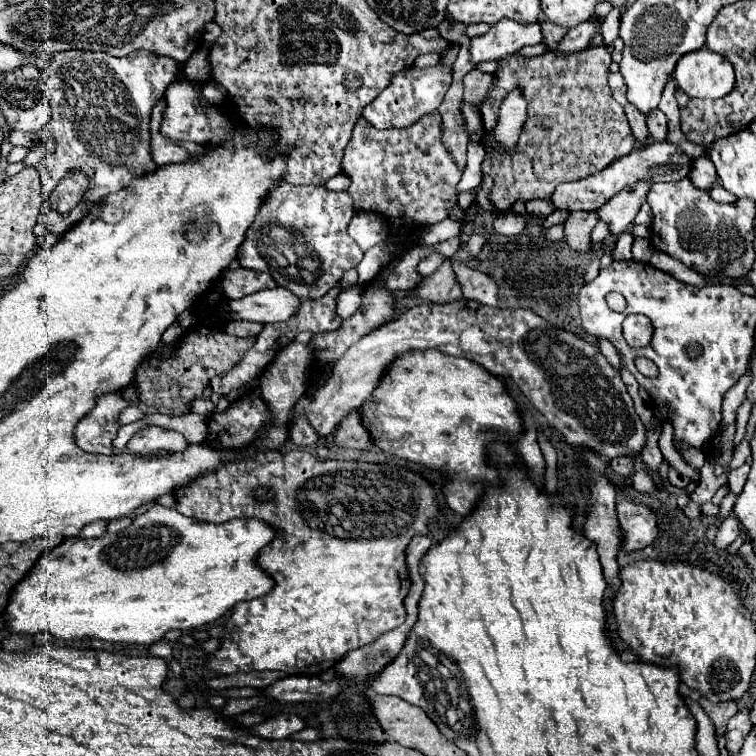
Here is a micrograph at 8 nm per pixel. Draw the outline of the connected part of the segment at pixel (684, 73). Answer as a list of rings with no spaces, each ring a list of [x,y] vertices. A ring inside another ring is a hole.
[[[708,47],[682,55],[674,77],[688,97],[702,99],[722,99],[734,89],[736,81],[730,61]]]

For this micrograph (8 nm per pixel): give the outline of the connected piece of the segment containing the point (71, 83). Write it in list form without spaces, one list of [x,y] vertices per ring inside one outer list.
[[[66,51],[52,55],[50,63],[38,63],[38,69],[42,71],[50,105],[54,107],[54,119],[46,131],[58,139],[58,151],[36,165],[42,181],[42,195],[48,197],[72,167],[86,167],[84,173],[90,177],[90,189],[86,191],[84,201],[68,215],[52,211],[48,203],[40,209],[38,223],[52,235],[62,237],[88,209],[102,203],[106,195],[116,193],[134,179],[158,169],[150,149],[150,115],[166,87],[176,81],[178,63],[170,57],[154,59],[152,55],[146,55],[146,51],[122,59],[106,53]]]

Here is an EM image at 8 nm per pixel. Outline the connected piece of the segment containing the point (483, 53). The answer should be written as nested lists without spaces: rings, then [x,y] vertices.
[[[502,19],[502,23],[490,27],[486,35],[478,35],[470,41],[470,63],[472,67],[492,61],[492,59],[504,59],[512,53],[516,53],[524,45],[536,45],[542,43],[540,25],[522,25],[514,23],[512,19]]]

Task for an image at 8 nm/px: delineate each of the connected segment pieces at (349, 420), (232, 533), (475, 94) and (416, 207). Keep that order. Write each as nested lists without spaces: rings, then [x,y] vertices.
[[[352,409],[334,429],[334,445],[348,447],[348,449],[370,449],[374,447],[374,441],[370,437],[370,431],[364,427],[360,409]]]
[[[156,503],[146,513],[134,517],[132,525],[128,529],[124,529],[122,533],[116,533],[116,535],[104,533],[104,535],[100,535],[96,539],[70,537],[64,543],[60,543],[58,547],[54,547],[48,553],[44,553],[38,559],[38,563],[32,567],[32,571],[26,575],[26,579],[22,579],[22,583],[18,583],[18,587],[14,589],[14,595],[10,597],[10,603],[6,607],[6,625],[14,633],[50,631],[54,637],[60,637],[60,639],[94,637],[94,639],[116,641],[116,643],[148,643],[148,645],[158,643],[172,629],[194,629],[194,627],[202,627],[202,625],[214,623],[222,615],[226,615],[238,601],[258,599],[258,597],[266,595],[270,589],[274,589],[274,579],[258,565],[258,555],[260,555],[260,549],[266,547],[276,535],[278,535],[278,531],[274,527],[270,527],[268,523],[260,521],[260,519],[232,519],[228,523],[214,525],[214,523],[204,523],[204,521],[186,517],[186,515],[178,513],[176,509],[168,509],[168,507],[162,507],[162,505]]]
[[[472,69],[464,77],[464,99],[462,101],[474,105],[476,113],[480,113],[482,103],[488,99],[488,95],[492,91],[492,83],[494,83],[494,75],[492,73],[484,73],[480,69]]]
[[[438,111],[420,117],[412,127],[406,129],[380,131],[364,117],[358,119],[352,137],[344,149],[342,171],[352,181],[348,193],[354,199],[354,211],[370,211],[382,215],[390,225],[390,233],[400,239],[404,249],[412,249],[414,245],[418,245],[418,231],[424,225],[434,225],[446,219],[458,203],[456,185],[462,179],[462,169],[458,167],[454,155],[442,143],[442,117]]]

